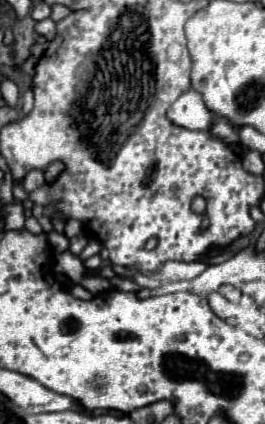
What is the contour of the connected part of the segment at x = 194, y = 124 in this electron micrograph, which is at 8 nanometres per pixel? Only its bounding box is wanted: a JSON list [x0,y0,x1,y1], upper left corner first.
[168,88,216,130]

